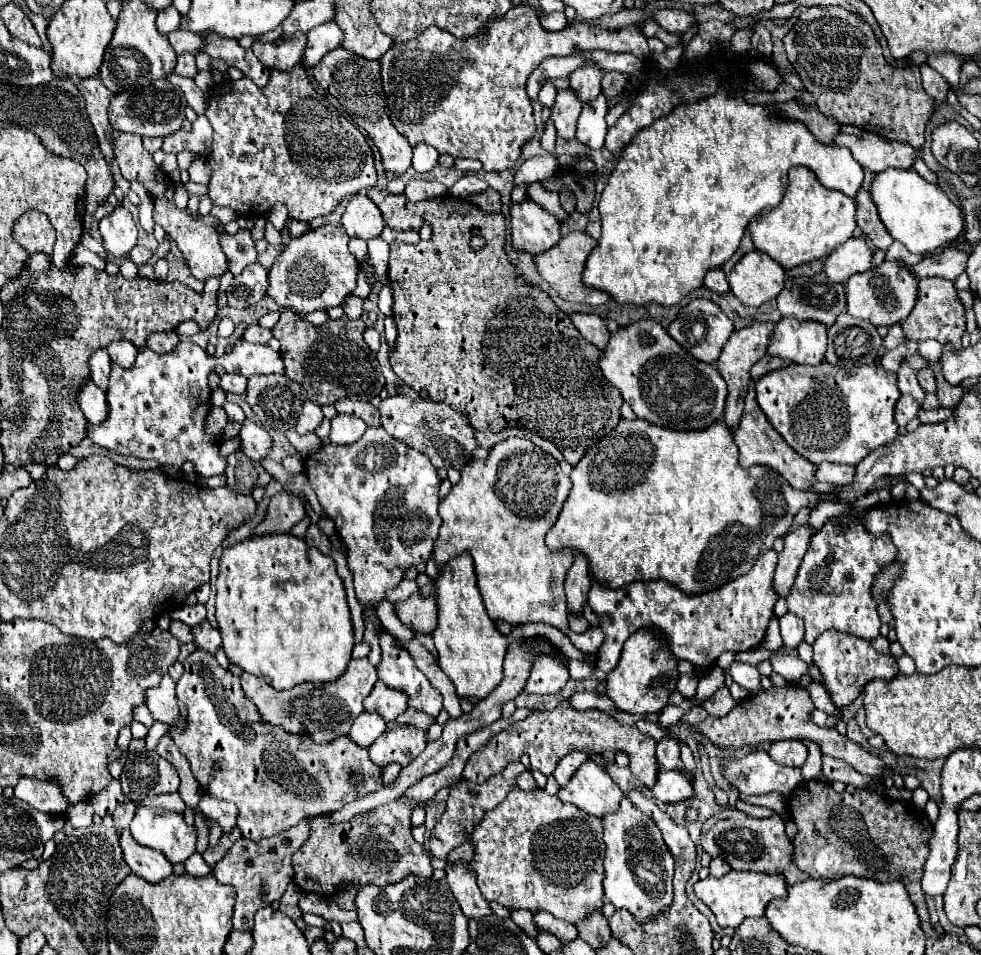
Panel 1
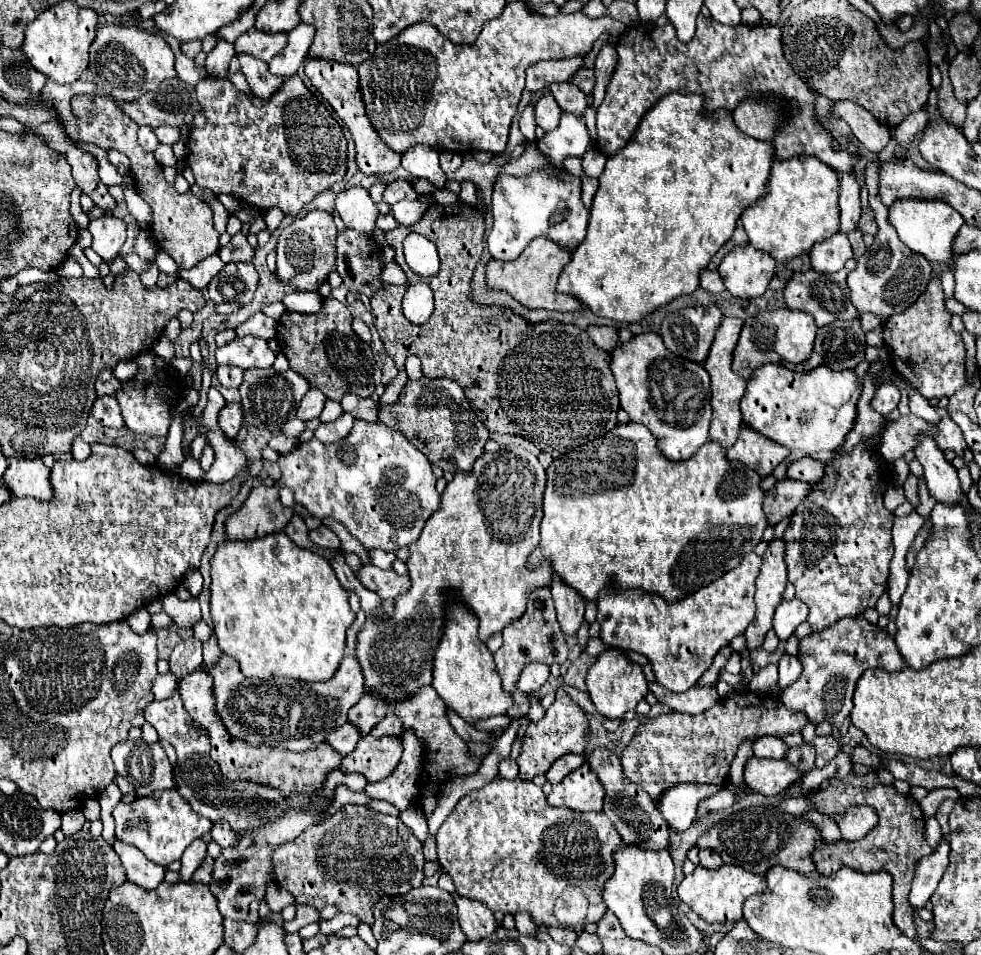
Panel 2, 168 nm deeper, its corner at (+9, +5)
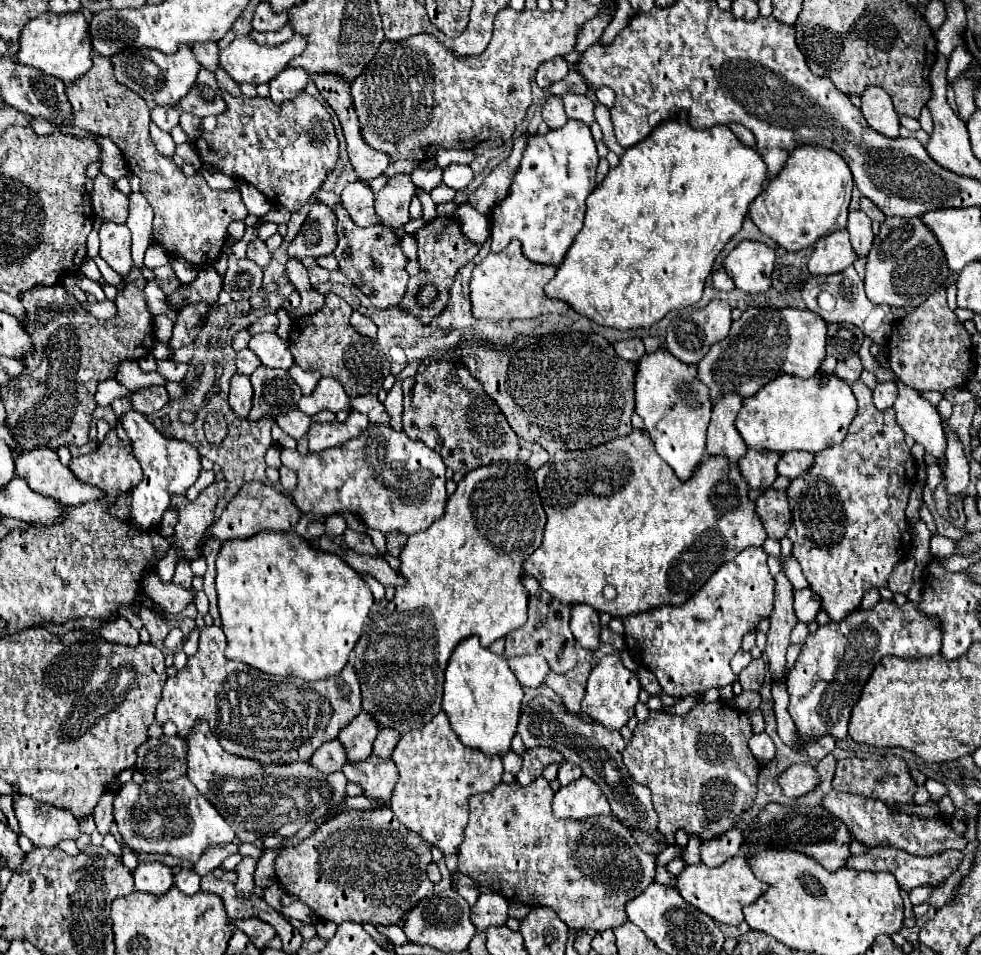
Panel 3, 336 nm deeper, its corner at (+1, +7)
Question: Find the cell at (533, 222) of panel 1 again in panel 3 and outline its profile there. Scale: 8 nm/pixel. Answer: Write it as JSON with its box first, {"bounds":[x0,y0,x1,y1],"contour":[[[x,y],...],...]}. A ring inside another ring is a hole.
{"bounds":[490,120,596,266],"contour":[[[568,120],[566,126],[550,130],[546,136],[528,136],[518,176],[514,176],[508,196],[490,212],[492,252],[502,252],[512,238],[518,238],[528,260],[558,266],[582,228],[586,198],[596,188],[596,166],[596,142],[590,126],[580,120]]]}

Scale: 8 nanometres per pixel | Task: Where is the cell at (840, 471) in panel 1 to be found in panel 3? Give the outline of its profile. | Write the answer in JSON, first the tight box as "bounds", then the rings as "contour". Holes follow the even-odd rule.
{"bounds":[776,452,814,478],"contour":[[[784,452],[776,464],[776,470],[780,476],[786,476],[786,478],[794,478],[794,476],[800,476],[802,470],[810,468],[814,460],[814,454],[810,452]]]}

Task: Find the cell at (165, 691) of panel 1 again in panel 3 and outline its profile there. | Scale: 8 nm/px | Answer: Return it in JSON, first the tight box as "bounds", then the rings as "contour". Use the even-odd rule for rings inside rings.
{"bounds":[186,724,348,842],"contour":[[[198,724],[186,742],[190,744],[186,776],[202,796],[218,806],[218,812],[232,828],[236,828],[236,838],[242,842],[264,840],[268,836],[294,836],[306,822],[322,818],[330,806],[346,796],[348,780],[342,772],[326,776],[310,768],[306,762],[292,762],[284,768],[262,764],[252,766],[254,760],[246,760],[246,778],[240,778],[242,762],[234,760],[234,754],[224,752],[206,724]],[[252,768],[256,768],[256,774]],[[242,808],[246,808],[246,812],[242,812]]]}

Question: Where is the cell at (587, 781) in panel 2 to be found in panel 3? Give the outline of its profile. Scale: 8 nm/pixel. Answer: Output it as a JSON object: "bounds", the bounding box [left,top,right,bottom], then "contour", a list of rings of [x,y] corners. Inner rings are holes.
{"bounds":[554,776,610,820],"contour":[[[582,776],[568,786],[562,786],[554,796],[554,816],[568,820],[584,820],[590,816],[606,816],[610,814],[610,804],[590,778]]]}

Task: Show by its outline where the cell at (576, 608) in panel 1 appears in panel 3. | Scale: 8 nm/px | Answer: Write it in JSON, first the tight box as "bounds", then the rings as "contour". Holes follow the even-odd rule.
{"bounds":[570,604,600,650],"contour":[[[578,604],[578,608],[572,608],[572,622],[570,622],[572,634],[576,642],[584,650],[598,650],[600,646],[600,616],[594,612],[594,608],[586,604]]]}

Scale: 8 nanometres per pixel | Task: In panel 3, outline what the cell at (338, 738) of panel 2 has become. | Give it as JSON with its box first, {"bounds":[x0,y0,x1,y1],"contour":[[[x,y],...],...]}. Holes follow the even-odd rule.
{"bounds":[308,740,346,774],"contour":[[[332,740],[332,742],[322,744],[322,748],[314,752],[308,764],[318,768],[324,774],[332,774],[332,772],[338,772],[346,764],[346,752],[342,752],[342,744],[338,744],[338,740]]]}

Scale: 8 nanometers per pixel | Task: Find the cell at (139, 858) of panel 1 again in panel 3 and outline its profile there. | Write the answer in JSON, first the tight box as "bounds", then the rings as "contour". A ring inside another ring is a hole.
{"bounds":[134,862,174,896],"contour":[[[160,862],[138,864],[138,868],[134,870],[134,880],[136,880],[136,890],[154,896],[162,896],[174,886],[172,870]]]}

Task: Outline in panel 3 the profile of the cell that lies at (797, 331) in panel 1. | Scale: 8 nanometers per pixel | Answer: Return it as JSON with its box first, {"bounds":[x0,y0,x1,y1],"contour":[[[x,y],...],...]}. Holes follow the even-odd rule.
{"bounds":[698,306,826,400],"contour":[[[750,306],[736,322],[732,322],[728,336],[716,342],[714,348],[710,348],[710,352],[698,362],[698,380],[710,388],[712,400],[728,392],[750,398],[776,376],[814,376],[824,362],[824,348],[826,322],[818,314],[798,308],[776,310]]]}

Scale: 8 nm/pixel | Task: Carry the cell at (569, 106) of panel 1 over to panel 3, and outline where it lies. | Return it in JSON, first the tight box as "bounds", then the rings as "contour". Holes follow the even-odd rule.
{"bounds":[542,96,568,130],"contour":[[[552,96],[546,100],[546,104],[542,106],[542,120],[548,124],[550,130],[558,130],[568,122],[568,116],[564,114],[560,98]]]}

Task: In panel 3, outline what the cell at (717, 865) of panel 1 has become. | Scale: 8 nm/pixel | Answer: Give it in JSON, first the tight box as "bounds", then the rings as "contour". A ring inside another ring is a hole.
{"bounds":[700,830,742,866],"contour":[[[730,830],[722,834],[716,840],[708,840],[706,844],[700,844],[700,856],[702,864],[706,866],[718,866],[724,864],[728,858],[736,856],[742,844],[742,832],[740,830]]]}

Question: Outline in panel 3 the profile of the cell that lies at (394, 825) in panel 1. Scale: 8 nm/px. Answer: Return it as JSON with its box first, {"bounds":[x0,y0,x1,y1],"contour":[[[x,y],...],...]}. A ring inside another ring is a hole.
{"bounds":[274,808,434,926],"contour":[[[380,808],[378,812],[370,812],[370,810],[344,810],[340,812],[336,818],[332,818],[330,822],[324,822],[312,836],[308,836],[306,840],[294,844],[294,846],[286,846],[280,850],[280,854],[276,856],[274,862],[274,872],[280,880],[280,884],[284,886],[286,892],[294,894],[298,900],[302,900],[318,918],[330,920],[334,924],[342,924],[344,920],[350,922],[358,922],[358,924],[374,924],[374,926],[402,926],[406,914],[424,898],[430,898],[434,894],[434,884],[428,880],[426,876],[426,866],[432,862],[432,854],[430,854],[430,846],[426,844],[426,840],[422,840],[416,832],[410,832],[408,828],[402,828],[402,824],[398,824],[398,818],[394,816],[394,812],[390,812],[390,808]]]}

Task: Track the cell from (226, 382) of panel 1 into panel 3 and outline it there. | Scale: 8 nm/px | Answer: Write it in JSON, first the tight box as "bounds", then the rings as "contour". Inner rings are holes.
{"bounds":[236,350,260,374],"contour":[[[240,350],[238,352],[238,358],[236,358],[236,366],[238,366],[238,372],[242,374],[252,374],[258,366],[260,366],[260,360],[258,356],[252,352],[252,350]]]}

